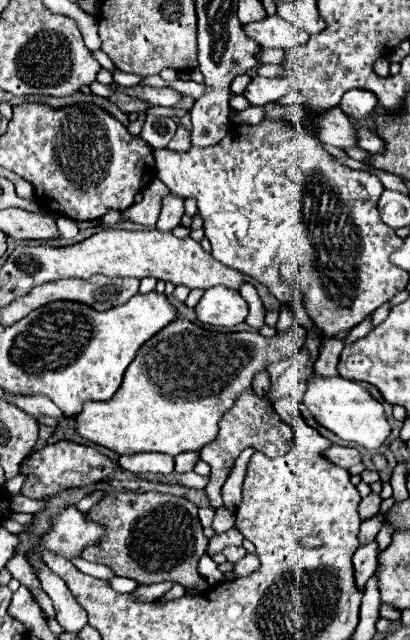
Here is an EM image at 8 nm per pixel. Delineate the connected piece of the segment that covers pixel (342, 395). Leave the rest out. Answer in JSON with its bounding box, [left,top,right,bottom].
[305,376,391,450]

